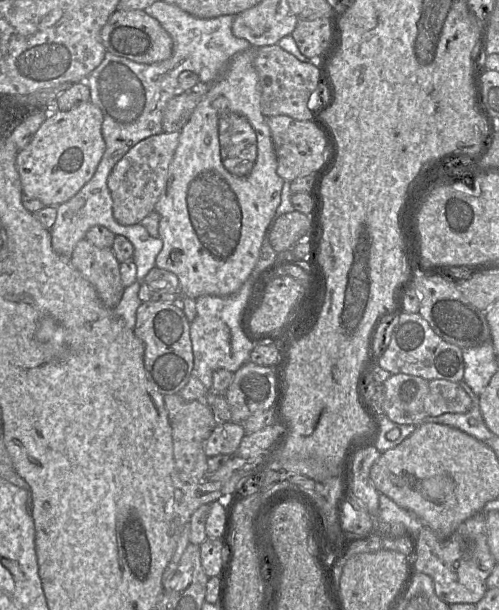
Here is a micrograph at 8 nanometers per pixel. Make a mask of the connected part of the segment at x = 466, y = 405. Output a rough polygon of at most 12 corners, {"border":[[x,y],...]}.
{"border":[[429,380],[428,415],[465,413],[471,398],[458,382]]}

